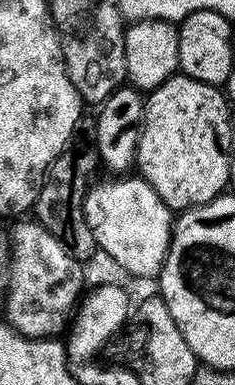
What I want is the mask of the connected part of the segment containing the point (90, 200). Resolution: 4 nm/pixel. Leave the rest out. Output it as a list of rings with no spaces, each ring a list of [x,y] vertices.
[[[138,175],[107,179],[111,180],[92,183],[83,207],[97,248],[108,253],[133,277],[158,277],[171,245],[172,209],[167,208],[153,186]]]

